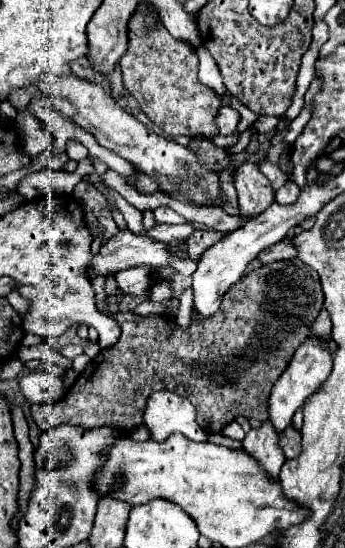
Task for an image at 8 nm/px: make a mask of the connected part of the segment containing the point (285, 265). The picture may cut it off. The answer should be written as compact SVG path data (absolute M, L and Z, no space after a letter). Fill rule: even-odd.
M288 259L288 261L276 261L276 263L270 263L270 265L262 265L254 271L250 271L246 277L242 277L236 285L232 285L232 289L228 289L228 293L224 295L222 299L222 305L218 309L218 313L214 313L212 317L208 319L202 319L200 323L192 323L188 329L180 329L170 317L166 315L150 315L150 317L140 317L140 315L134 315L134 313L108 313L112 319L118 321L122 333L120 333L120 339L116 341L116 345L112 345L110 349L102 349L98 353L98 357L88 363L88 367L78 375L78 379L72 383L72 387L68 389L68 393L64 395L64 399L56 401L56 403L48 403L48 405L32 405L30 407L30 413L32 413L32 419L36 421L36 425L42 429L42 431L48 431L52 427L58 427L58 425L76 425L76 427L84 427L84 429L96 429L98 425L108 425L108 427L114 427L116 431L120 431L120 435L126 435L128 431L144 425L144 411L146 411L146 403L150 399L150 395L154 391L172 391L172 393L178 393L180 397L186 397L194 409L196 409L196 421L198 425L206 431L206 433L220 433L224 425L228 425L230 421L234 421L236 417L244 415L246 419L258 419L258 421L266 421L268 419L268 395L270 395L270 389L274 385L274 381L284 373L284 369L288 367L292 355L294 355L294 349L300 347L306 339L308 339L308 329L312 325L312 321L318 317L320 309L322 309L322 303L324 303L324 293L322 293L322 287L320 287L320 279L318 279L318 273L304 265L300 259Z

